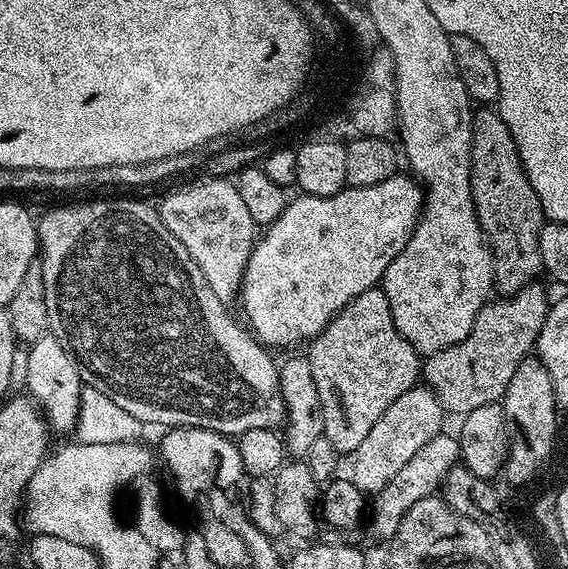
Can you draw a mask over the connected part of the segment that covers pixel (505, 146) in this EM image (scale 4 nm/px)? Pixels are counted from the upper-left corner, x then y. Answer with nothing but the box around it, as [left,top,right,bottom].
[470,108,544,295]

